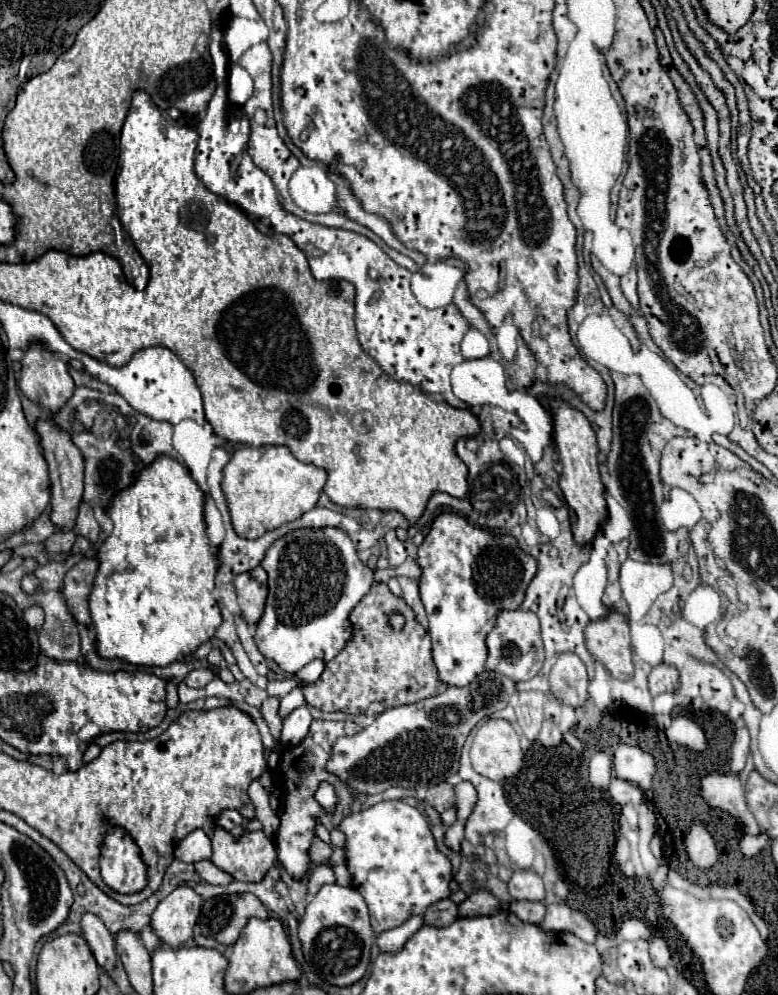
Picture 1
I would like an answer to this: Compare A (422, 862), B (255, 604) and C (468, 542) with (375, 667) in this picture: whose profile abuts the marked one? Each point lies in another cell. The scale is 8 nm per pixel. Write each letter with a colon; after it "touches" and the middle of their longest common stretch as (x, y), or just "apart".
A: apart
B: apart
C: touches (433, 661)

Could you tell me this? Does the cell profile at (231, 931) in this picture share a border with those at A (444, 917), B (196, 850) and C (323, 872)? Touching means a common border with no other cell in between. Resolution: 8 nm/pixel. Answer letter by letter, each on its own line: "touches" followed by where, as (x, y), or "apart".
A: apart
B: apart
C: apart

